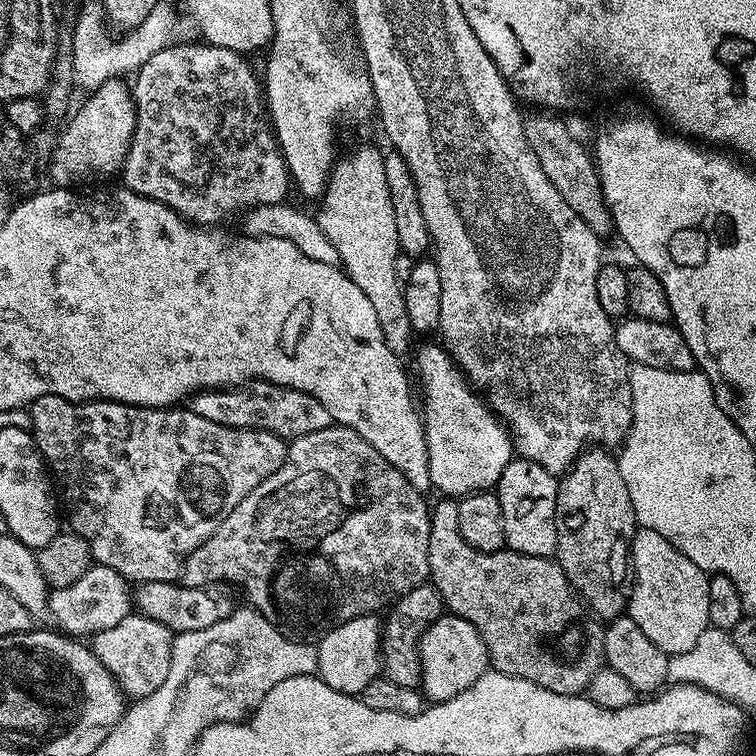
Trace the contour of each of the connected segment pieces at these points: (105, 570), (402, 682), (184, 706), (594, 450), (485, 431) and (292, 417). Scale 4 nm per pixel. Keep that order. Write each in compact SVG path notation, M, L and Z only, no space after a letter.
M94 564L71 586L53 589L49 595L49 615L67 635L84 638L116 626L132 610L132 590L129 581L110 567Z
M431 582L419 584L414 590L401 596L387 609L382 620L380 638L380 667L383 679L395 682L397 686L420 688L422 662L420 661L420 639L437 618L445 615L444 599Z
M251 606L237 607L222 622L214 622L214 626L206 626L206 630L193 632L177 632L180 639L180 656L170 654L170 674L172 688L164 688L172 694L172 708L180 710L180 728L201 728L202 735L212 724L235 724L243 721L256 711L262 698L278 682L286 682L286 678L310 676L316 672L318 654L311 643L292 640L283 636L261 612Z
M592 446L581 452L571 468L563 473L556 489L558 542L555 559L562 566L572 587L580 593L580 599L601 621L615 620L625 611L626 585L630 580L632 536L637 527L634 506L630 502L630 490L626 490L626 482L622 482L617 457L600 446Z
M443 343L424 344L417 350L416 372L424 391L422 419L432 488L448 498L495 489L502 470L514 458L512 437L504 421L468 383Z
M249 380L235 388L197 392L191 397L190 411L198 414L198 418L218 422L218 426L266 430L270 434L281 436L285 442L302 438L302 434L314 434L314 430L326 430L334 424L330 418L330 410L326 410L326 406L318 402L318 398L265 380Z

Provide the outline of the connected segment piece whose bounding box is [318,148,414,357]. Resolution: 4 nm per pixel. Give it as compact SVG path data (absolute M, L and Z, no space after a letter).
M360 148L349 156L341 155L328 175L328 185L318 204L318 219L322 234L338 250L339 267L374 302L386 346L396 356L403 357L414 333L403 302L402 276L396 273L396 259L401 259L402 253L394 226L394 206L390 202L384 157L385 153L376 148Z

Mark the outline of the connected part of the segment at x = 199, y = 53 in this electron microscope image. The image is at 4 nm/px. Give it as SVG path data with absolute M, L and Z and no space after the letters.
M177 42L172 47L164 48L154 54L152 58L139 68L135 73L136 81L130 84L132 100L136 110L136 125L133 130L132 144L126 154L122 169L123 187L129 188L134 194L148 196L151 200L157 200L184 217L185 220L196 226L216 226L219 220L224 220L228 212L243 213L249 208L257 208L260 204L285 203L284 196L290 192L290 177L284 156L280 153L280 147L276 145L276 134L266 115L266 97L262 91L262 80L256 72L247 64L245 57L239 52L223 49L222 46L212 45L207 42L200 44L184 44Z

